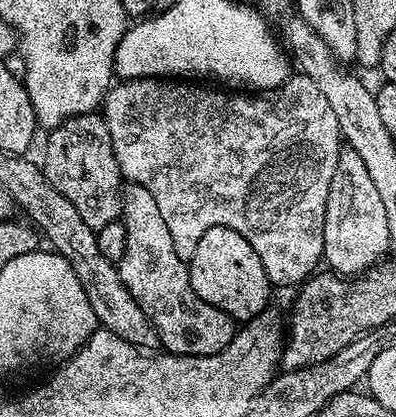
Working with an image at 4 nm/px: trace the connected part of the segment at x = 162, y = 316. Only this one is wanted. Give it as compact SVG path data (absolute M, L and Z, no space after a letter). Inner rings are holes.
M141 184L124 185L121 220L125 224L125 256L117 263L119 275L141 312L145 312L158 330L162 349L169 354L189 356L209 356L225 349L235 335L236 319L221 312L221 308L213 308L213 304L193 292L188 263L177 256L173 236L169 236L157 200Z

